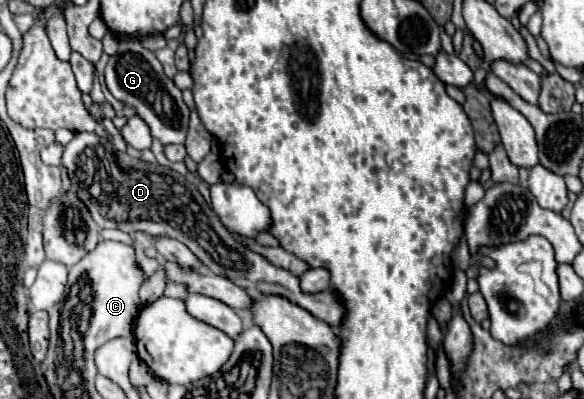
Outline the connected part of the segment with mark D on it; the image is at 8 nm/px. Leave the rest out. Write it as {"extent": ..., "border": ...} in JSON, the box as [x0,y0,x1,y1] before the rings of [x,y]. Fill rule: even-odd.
{"extent":[61,133,343,329],"border":[[[77,133],[65,147],[61,165],[67,169],[75,193],[79,193],[79,199],[87,205],[99,227],[121,229],[129,235],[141,231],[147,237],[175,237],[185,243],[215,275],[227,277],[235,285],[267,297],[287,297],[289,301],[295,301],[295,305],[303,305],[303,309],[307,309],[313,317],[319,317],[319,321],[327,321],[327,325],[339,329],[339,321],[343,321],[343,305],[339,305],[341,297],[335,289],[315,293],[315,297],[311,297],[311,293],[303,293],[299,289],[297,275],[269,263],[261,253],[255,253],[239,243],[219,217],[215,217],[215,211],[205,203],[197,187],[177,171],[131,157],[125,151],[115,149],[109,139],[93,133]]]}

